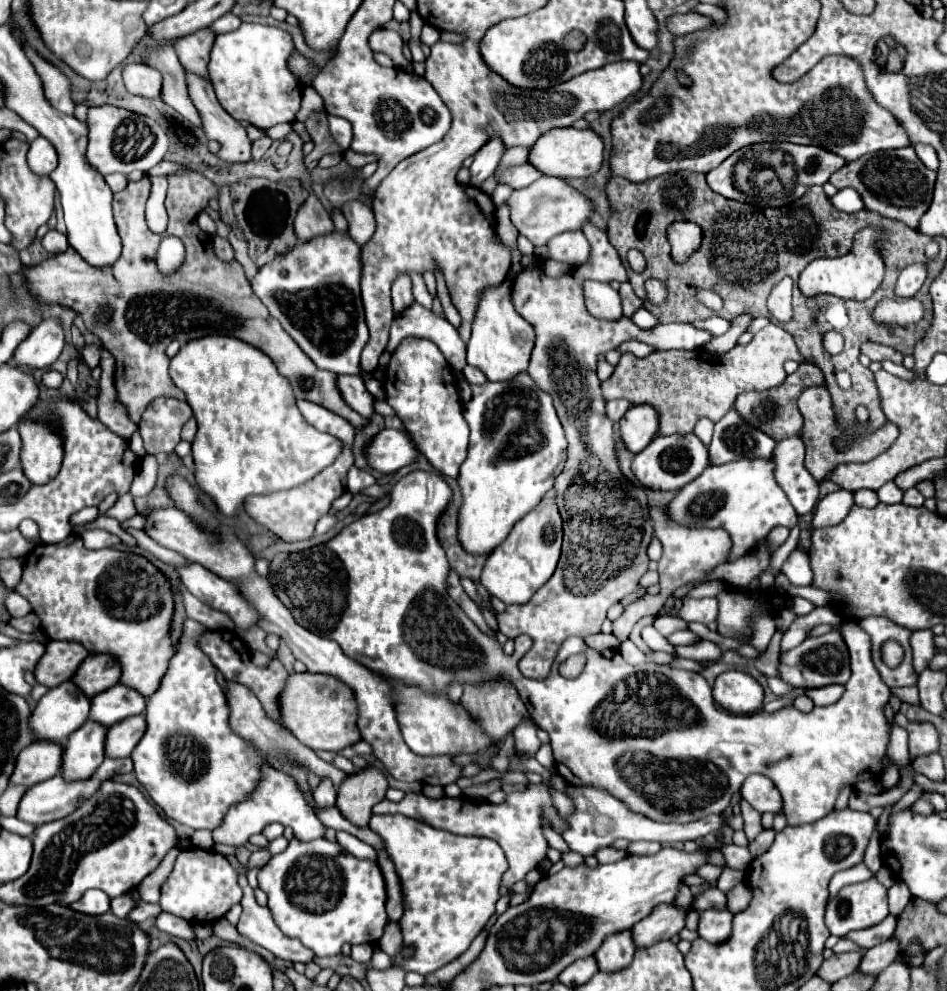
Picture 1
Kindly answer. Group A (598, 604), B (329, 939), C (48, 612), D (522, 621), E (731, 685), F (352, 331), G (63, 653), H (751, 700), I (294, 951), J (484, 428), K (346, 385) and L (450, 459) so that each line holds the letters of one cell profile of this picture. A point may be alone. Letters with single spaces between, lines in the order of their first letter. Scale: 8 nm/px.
A D
B
C
E H
F
G
I
J
K
L

